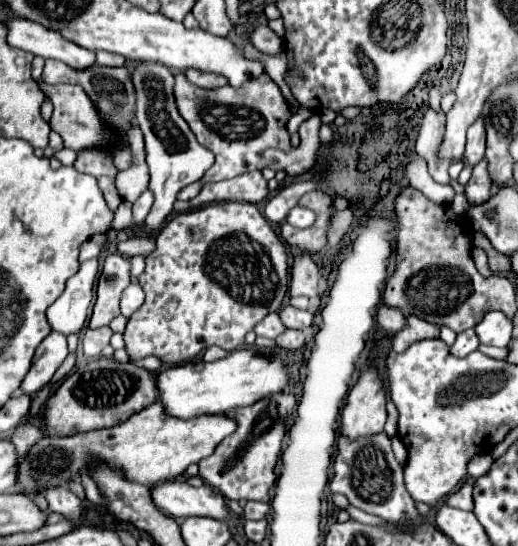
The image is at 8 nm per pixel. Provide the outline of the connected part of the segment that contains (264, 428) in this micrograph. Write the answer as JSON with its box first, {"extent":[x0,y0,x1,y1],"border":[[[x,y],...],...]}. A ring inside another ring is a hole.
{"extent":[199,389,297,503],"border":[[[289,389],[283,393],[273,393],[271,397],[263,397],[255,405],[243,409],[231,409],[225,415],[237,421],[235,433],[225,437],[221,445],[213,451],[211,457],[199,461],[199,475],[205,483],[219,489],[227,499],[251,499],[269,503],[269,489],[275,483],[275,465],[281,457],[281,441],[287,433],[287,419],[293,415],[297,401]]]}

